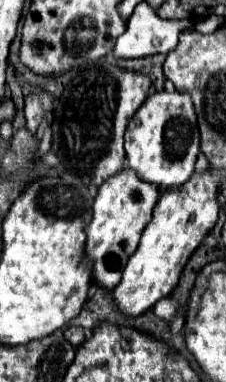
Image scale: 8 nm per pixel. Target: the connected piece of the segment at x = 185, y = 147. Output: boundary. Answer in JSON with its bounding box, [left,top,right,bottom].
[126,91,200,189]

